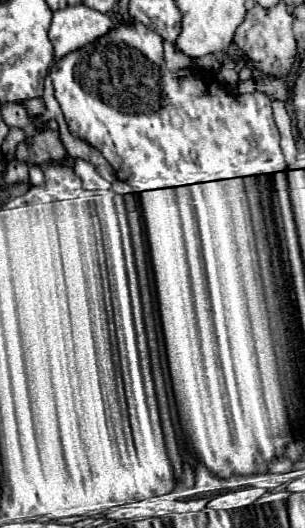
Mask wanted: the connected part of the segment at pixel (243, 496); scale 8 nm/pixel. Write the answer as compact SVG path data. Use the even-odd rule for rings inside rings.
M250 487L250 491L242 490L247 490L247 488L223 494L223 502L225 502L227 506L225 506L225 508L219 508L219 510L230 511L233 509L246 508L247 506L254 504L256 500L267 492L266 489L255 487ZM227 498L229 498L229 500L227 500ZM227 508L229 508L229 510L227 510Z

